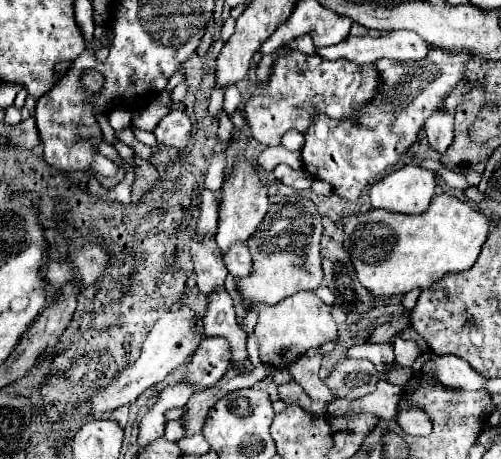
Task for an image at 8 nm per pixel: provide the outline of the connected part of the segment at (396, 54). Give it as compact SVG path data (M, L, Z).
M393 30L381 38L371 36L349 36L341 44L329 46L329 48L317 48L319 56L325 56L327 60L347 58L357 64L373 64L381 58L391 60L423 60L429 52L429 46L421 36L415 32L405 30Z

